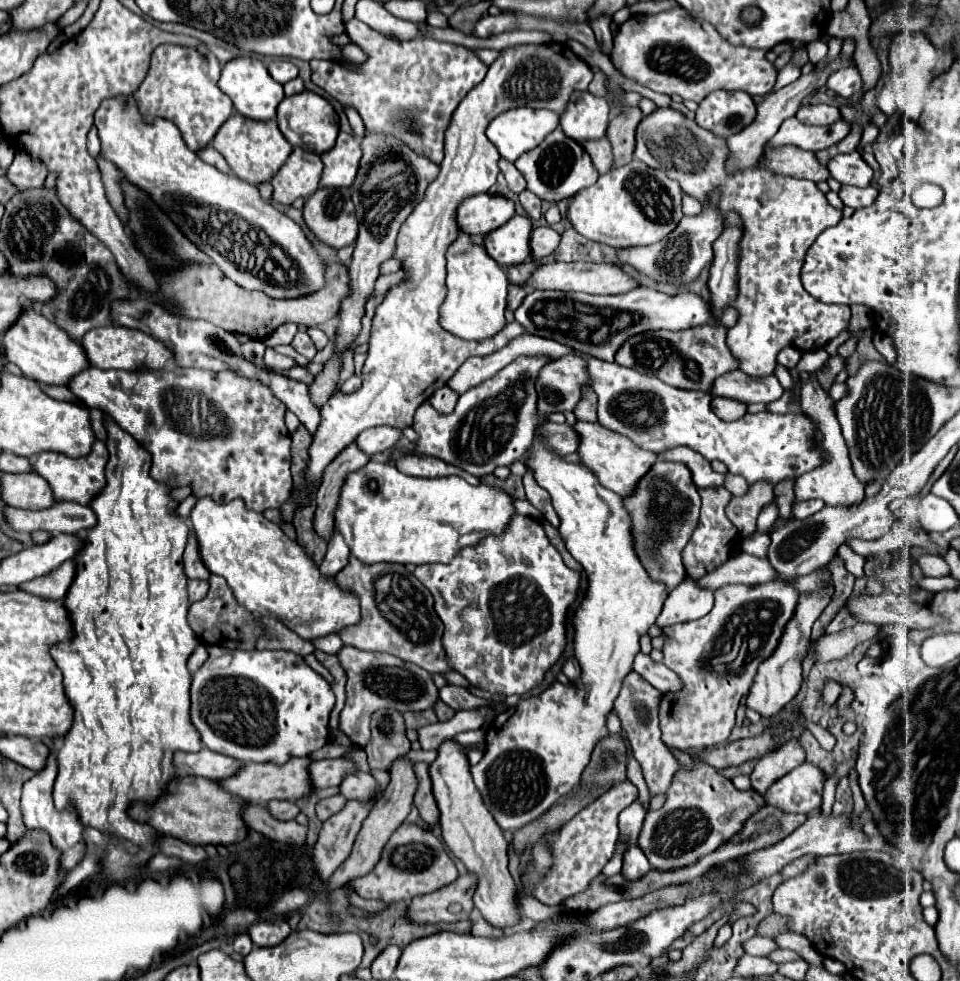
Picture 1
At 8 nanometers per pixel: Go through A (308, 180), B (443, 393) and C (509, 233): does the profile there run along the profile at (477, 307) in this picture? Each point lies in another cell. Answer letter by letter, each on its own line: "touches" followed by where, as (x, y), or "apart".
A: apart
B: apart
C: touches (492, 257)

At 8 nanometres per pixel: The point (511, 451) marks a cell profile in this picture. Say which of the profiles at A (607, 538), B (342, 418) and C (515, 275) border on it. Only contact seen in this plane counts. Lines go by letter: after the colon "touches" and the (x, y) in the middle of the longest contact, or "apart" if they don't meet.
A: touches (530, 445)
B: touches (416, 410)
C: apart

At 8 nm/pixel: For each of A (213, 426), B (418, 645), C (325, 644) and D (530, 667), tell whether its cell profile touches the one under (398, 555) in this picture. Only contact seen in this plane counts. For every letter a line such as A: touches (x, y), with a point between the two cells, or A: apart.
A: apart
B: touches (375, 563)
C: apart
D: touches (468, 546)

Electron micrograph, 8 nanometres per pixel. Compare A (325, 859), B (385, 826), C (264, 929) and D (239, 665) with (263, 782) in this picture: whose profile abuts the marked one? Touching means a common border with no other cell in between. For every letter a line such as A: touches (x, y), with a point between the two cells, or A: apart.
A: apart
B: apart
C: apart
D: touches (276, 763)

